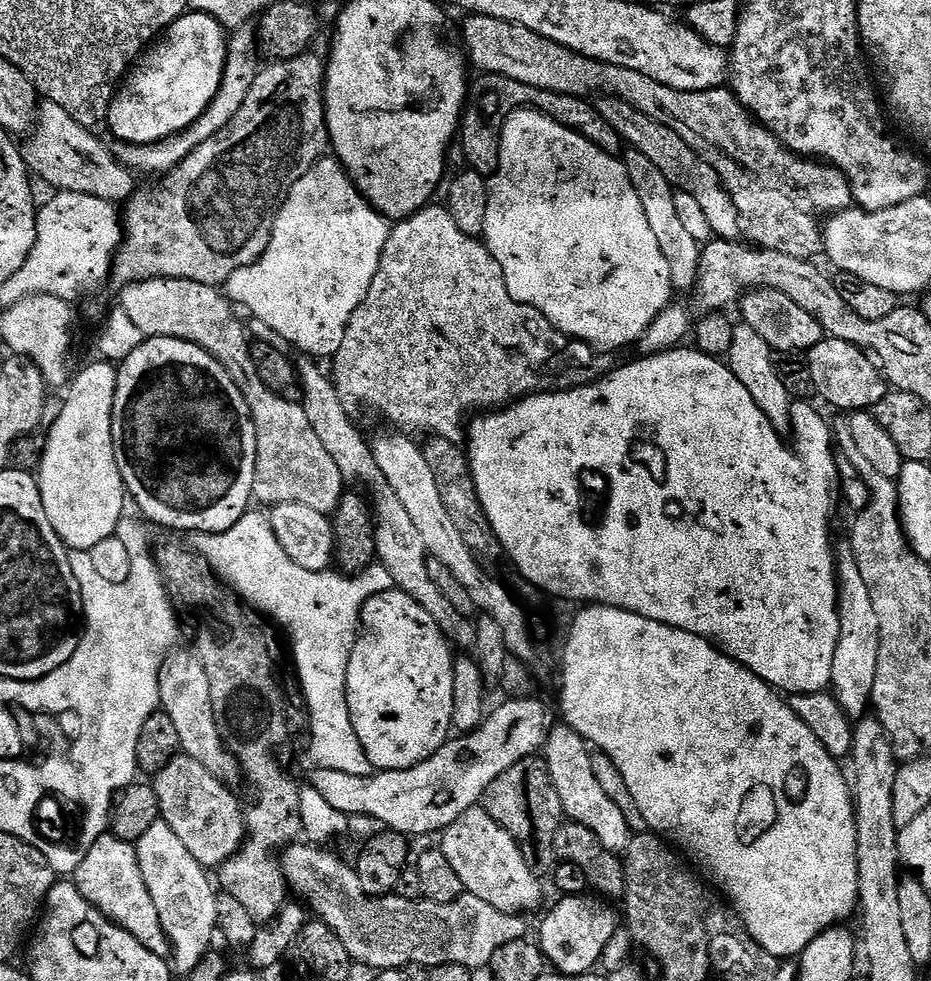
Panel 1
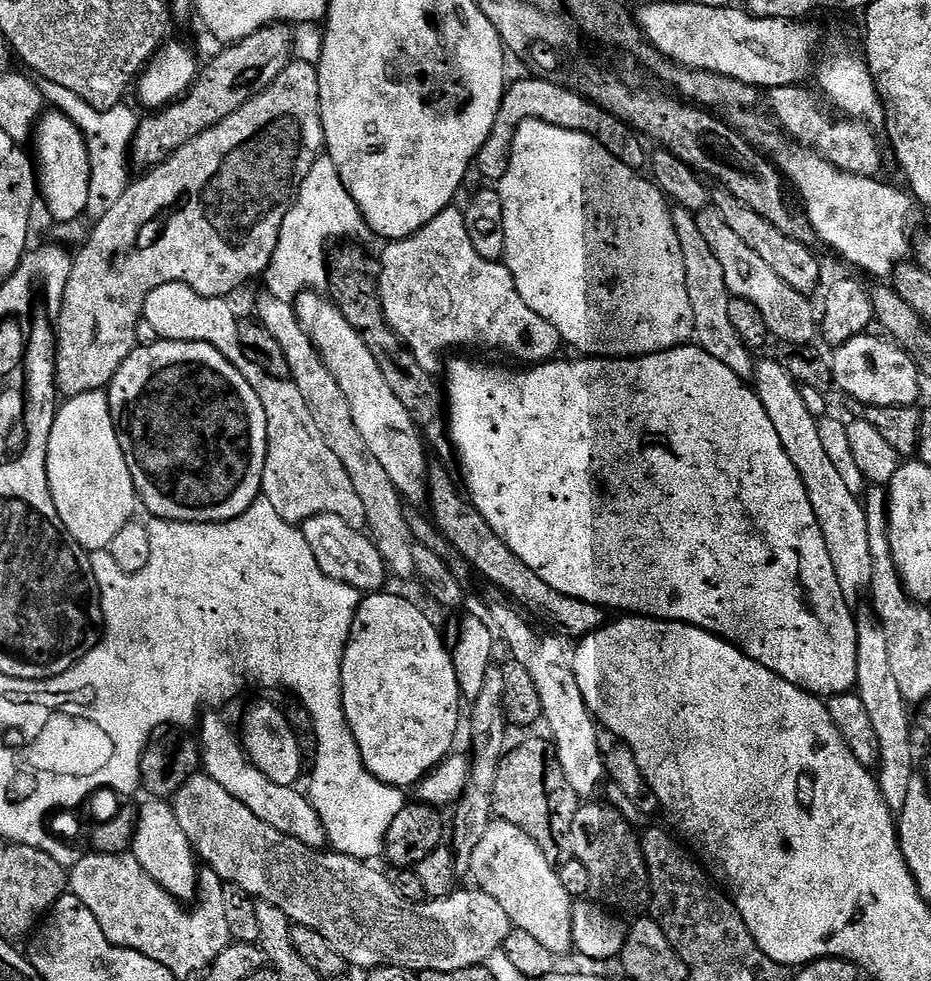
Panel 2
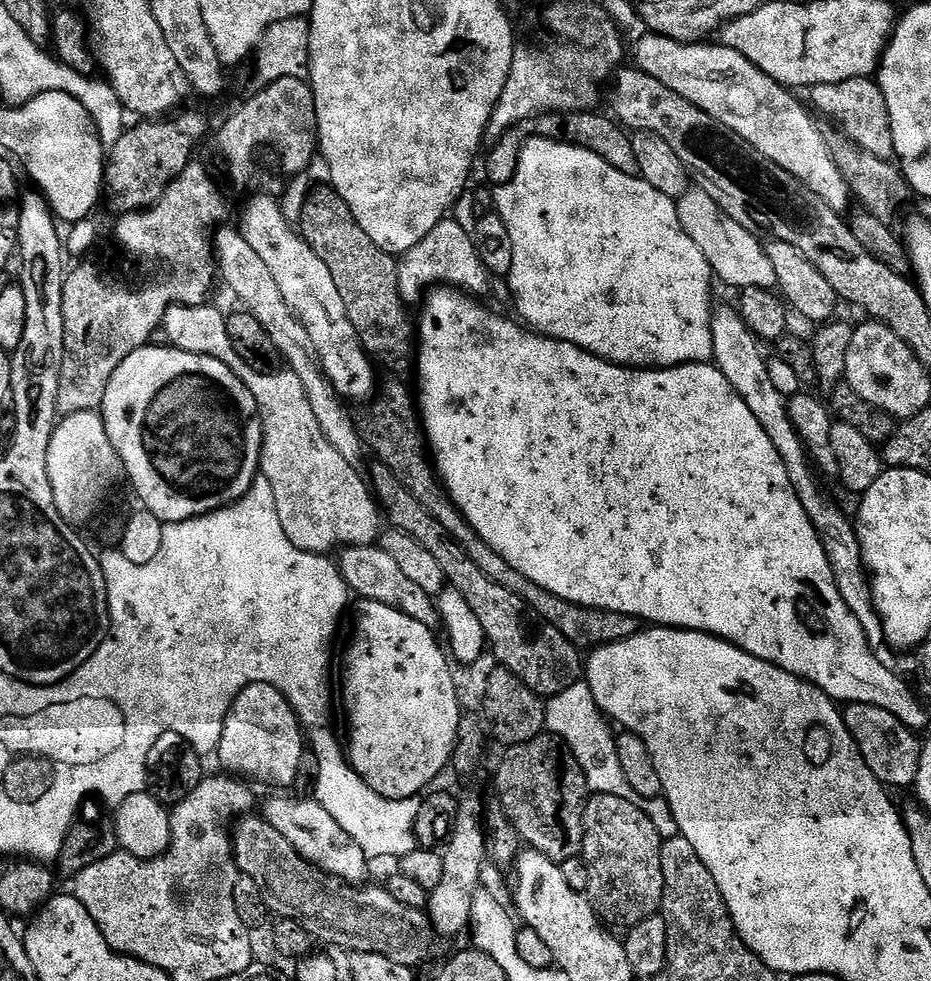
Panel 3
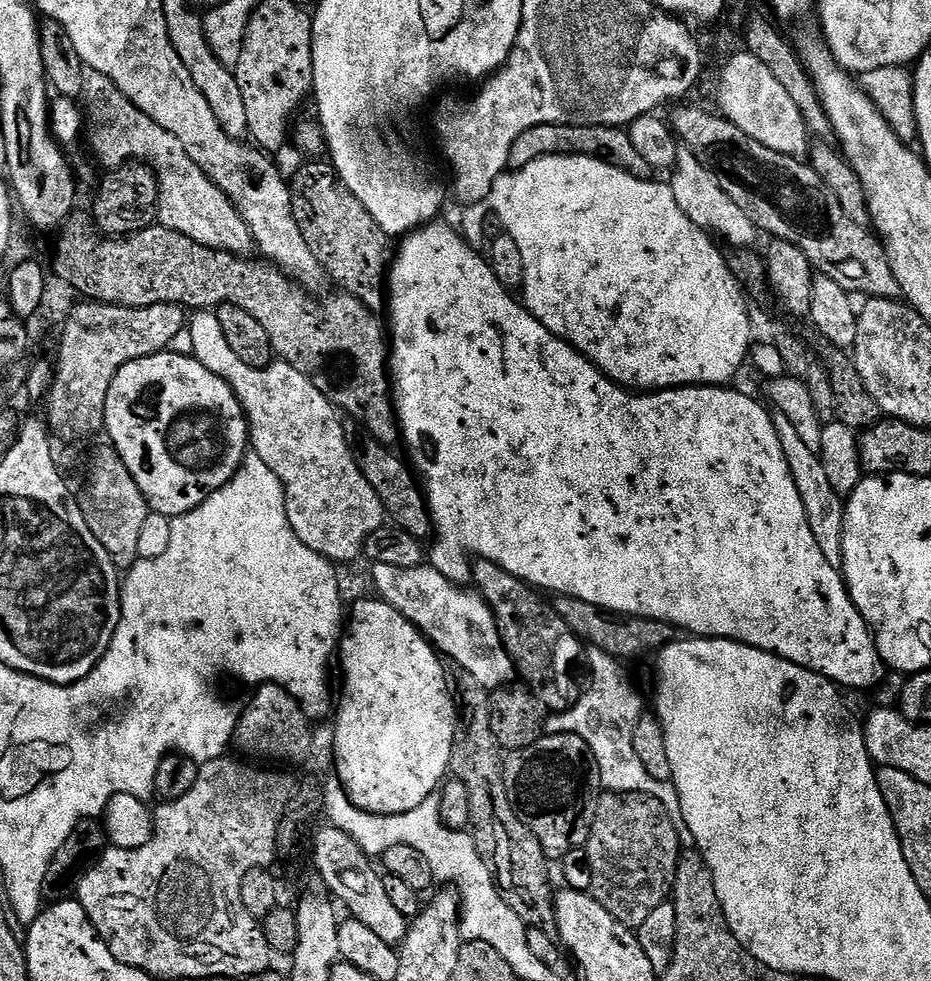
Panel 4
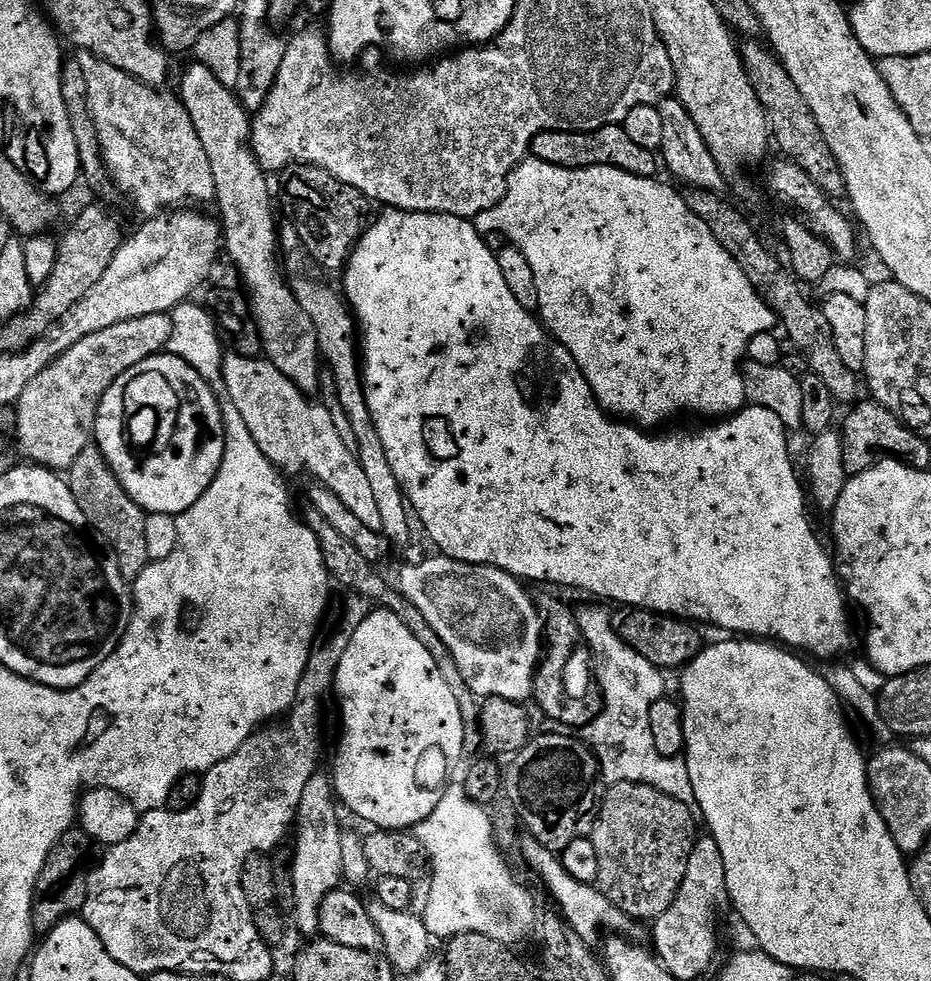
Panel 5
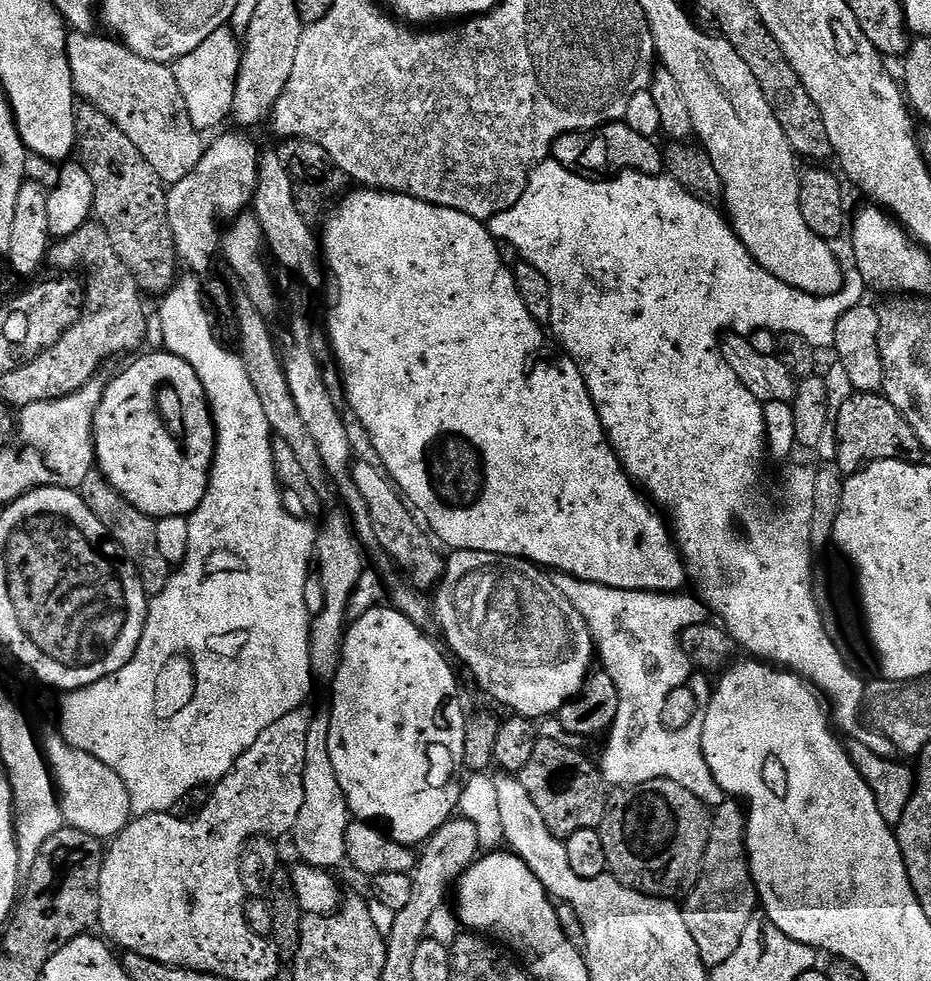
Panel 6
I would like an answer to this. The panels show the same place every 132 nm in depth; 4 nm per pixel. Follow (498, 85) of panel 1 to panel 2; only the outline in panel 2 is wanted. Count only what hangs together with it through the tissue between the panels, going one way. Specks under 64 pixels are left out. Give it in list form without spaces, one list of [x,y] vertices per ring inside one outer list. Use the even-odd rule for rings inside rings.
[[[516,80],[505,87],[504,97],[498,106],[498,116],[494,118],[494,126],[490,126],[490,134],[486,142],[482,142],[482,148],[476,155],[475,171],[480,171],[492,182],[499,182],[508,166],[508,153],[512,151],[514,134],[518,126],[522,126],[522,122],[527,120],[541,120],[555,128],[581,132],[597,140],[610,155],[618,158],[618,162],[622,162],[627,168],[640,170],[643,169],[643,164],[645,167],[645,141],[613,112],[602,110],[579,92],[573,92],[570,88],[554,84],[550,80]]]

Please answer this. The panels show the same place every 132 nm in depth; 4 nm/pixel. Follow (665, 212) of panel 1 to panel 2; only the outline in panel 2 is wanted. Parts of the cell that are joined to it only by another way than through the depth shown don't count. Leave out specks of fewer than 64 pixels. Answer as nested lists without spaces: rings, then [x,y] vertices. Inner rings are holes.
[[[673,207],[671,214],[672,226],[680,243],[680,253],[684,263],[686,294],[692,311],[692,331],[695,343],[706,354],[718,358],[718,362],[727,366],[735,376],[751,377],[754,369],[753,353],[738,338],[734,326],[730,326],[730,302],[733,297],[728,294],[722,266],[718,266],[716,255],[702,238],[701,231],[696,226],[696,216],[678,207]]]

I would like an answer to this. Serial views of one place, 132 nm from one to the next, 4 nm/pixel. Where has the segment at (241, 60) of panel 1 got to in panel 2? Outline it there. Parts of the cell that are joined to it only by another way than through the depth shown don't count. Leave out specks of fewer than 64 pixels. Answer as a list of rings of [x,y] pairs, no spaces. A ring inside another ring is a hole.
[[[49,80],[43,81],[39,89],[45,101],[55,111],[70,117],[84,136],[90,162],[90,198],[87,215],[92,216],[93,221],[100,220],[106,214],[106,210],[110,210],[110,206],[114,206],[118,198],[122,198],[130,183],[128,168],[130,169],[130,145],[134,131],[132,112],[124,102],[115,104],[112,108],[95,108],[82,98],[78,98],[78,94],[70,94],[66,86],[58,86]]]

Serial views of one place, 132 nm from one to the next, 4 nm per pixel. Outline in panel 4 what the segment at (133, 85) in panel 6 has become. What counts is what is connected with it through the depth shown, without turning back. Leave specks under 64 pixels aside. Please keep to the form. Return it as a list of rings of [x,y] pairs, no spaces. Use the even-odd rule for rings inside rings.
[[[93,71],[85,75],[82,112],[86,117],[86,140],[88,136],[88,144],[92,147],[97,162],[105,164],[105,169],[120,168],[123,164],[133,162],[139,162],[150,169],[156,182],[156,219],[159,227],[169,228],[178,234],[186,234],[186,238],[219,252],[233,252],[236,256],[247,257],[251,253],[248,251],[253,251],[250,230],[224,192],[190,158],[190,154],[186,154],[182,142],[178,142],[178,138],[174,138],[174,134],[170,134],[168,130],[162,130],[158,122],[142,114],[142,110],[138,110],[134,102],[130,102],[130,98],[126,98],[118,90],[118,86],[114,86],[114,82],[110,82],[110,78]]]

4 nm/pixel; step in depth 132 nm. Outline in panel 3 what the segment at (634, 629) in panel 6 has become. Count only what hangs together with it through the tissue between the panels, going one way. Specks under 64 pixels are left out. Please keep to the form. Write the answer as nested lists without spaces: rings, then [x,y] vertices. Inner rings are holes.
[[[577,682],[567,690],[560,692],[555,698],[547,701],[544,709],[544,722],[547,731],[559,738],[566,745],[578,766],[584,771],[584,777],[589,789],[596,794],[614,794],[618,798],[626,798],[626,802],[634,802],[650,822],[654,822],[654,830],[658,830],[661,841],[669,840],[680,835],[678,822],[674,822],[674,814],[670,810],[667,800],[641,799],[626,780],[622,765],[618,760],[616,736],[611,732],[609,721],[594,702],[594,694],[587,683]]]

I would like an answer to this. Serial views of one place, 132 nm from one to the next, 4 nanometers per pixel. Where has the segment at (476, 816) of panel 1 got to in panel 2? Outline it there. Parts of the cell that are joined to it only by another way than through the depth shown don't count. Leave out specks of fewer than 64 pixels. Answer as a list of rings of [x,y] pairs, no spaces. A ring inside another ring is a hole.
[[[499,818],[488,823],[477,836],[480,837],[474,840],[467,857],[468,872],[476,883],[473,885],[506,910],[506,918],[510,918],[513,929],[530,934],[548,954],[555,957],[571,953],[572,909],[567,903],[564,905],[569,896],[559,882],[553,861],[540,849],[538,842],[518,826]]]

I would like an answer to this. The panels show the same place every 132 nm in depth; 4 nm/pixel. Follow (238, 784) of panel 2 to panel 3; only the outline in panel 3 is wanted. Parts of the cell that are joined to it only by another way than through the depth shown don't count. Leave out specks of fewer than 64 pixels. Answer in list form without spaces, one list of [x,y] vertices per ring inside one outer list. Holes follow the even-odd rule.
[[[278,794],[278,797],[270,799],[262,811],[263,819],[280,834],[308,862],[324,873],[345,881],[347,884],[363,885],[368,874],[370,858],[360,846],[335,821],[326,808],[321,806],[314,798],[308,800],[296,800],[288,797],[288,794]]]

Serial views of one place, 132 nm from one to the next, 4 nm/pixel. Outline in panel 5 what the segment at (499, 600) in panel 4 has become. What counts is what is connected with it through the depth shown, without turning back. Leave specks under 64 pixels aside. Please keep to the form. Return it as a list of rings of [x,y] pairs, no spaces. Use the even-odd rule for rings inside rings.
[[[556,600],[549,602],[548,612],[546,608],[546,651],[534,673],[534,700],[550,719],[565,724],[568,730],[583,730],[604,709],[592,652],[580,632],[573,609]]]

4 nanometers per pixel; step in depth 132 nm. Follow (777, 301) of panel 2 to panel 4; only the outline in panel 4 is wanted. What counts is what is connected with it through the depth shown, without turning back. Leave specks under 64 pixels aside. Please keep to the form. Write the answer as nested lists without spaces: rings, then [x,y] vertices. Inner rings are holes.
[[[681,147],[676,154],[676,167],[671,169],[670,187],[677,200],[678,206],[682,206],[682,214],[694,222],[703,232],[711,234],[713,237],[725,240],[731,247],[736,250],[748,250],[753,247],[752,244],[758,237],[758,230],[750,218],[739,208],[738,202],[722,190],[718,178],[711,172],[707,164],[698,162],[694,154],[688,148]]]

